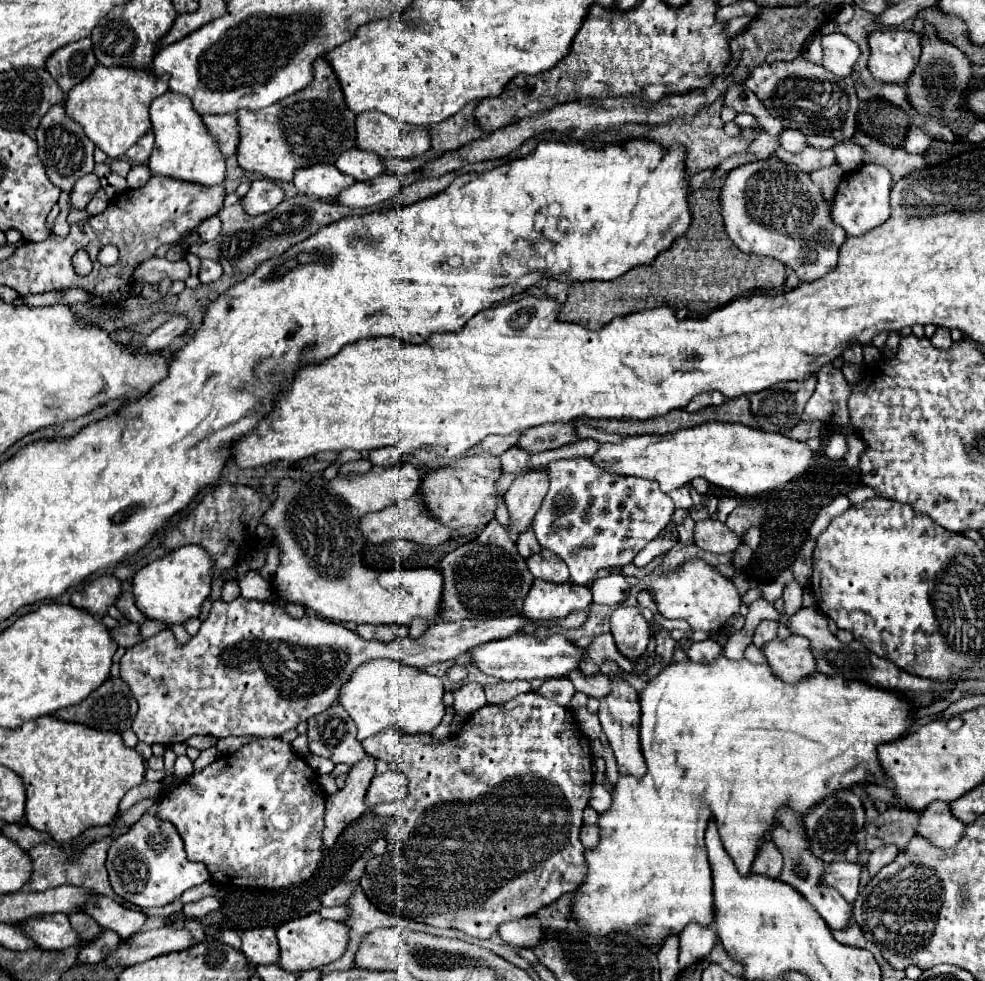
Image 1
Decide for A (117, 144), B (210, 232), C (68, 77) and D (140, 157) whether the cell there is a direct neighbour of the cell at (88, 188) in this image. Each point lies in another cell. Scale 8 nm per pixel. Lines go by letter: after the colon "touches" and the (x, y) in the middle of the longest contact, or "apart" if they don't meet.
A: apart
B: apart
C: apart
D: apart

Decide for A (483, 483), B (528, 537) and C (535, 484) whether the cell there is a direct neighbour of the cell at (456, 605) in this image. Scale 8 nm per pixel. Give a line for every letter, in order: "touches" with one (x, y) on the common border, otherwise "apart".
A: touches (486, 524)
B: touches (517, 549)
C: touches (509, 532)

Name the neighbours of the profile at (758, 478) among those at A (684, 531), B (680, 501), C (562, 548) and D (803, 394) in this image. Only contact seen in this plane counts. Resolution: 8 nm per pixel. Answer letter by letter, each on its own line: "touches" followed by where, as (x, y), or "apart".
A: apart
B: touches (678, 487)
C: touches (629, 475)
D: touches (772, 431)

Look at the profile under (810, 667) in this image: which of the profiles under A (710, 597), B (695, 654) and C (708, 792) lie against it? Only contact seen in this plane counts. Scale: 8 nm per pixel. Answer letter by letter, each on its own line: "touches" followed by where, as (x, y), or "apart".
A: apart
B: apart
C: touches (785, 681)

